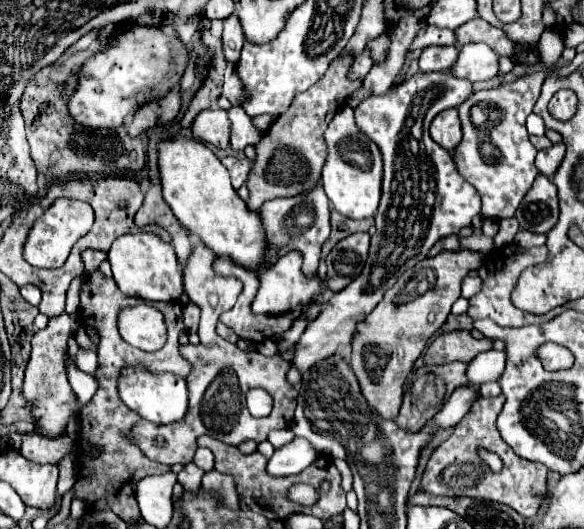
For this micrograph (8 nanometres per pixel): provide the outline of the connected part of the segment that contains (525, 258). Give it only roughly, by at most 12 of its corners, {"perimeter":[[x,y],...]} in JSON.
{"perimeter":[[547,246],[495,248],[485,258],[483,290],[467,314],[499,326],[543,324],[565,310],[535,316],[511,304],[527,266],[547,258]]}

